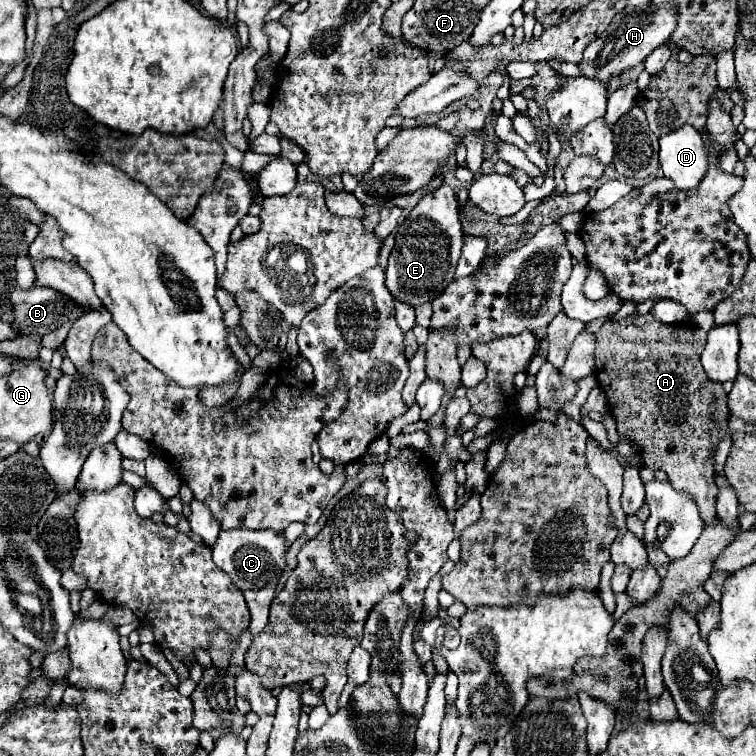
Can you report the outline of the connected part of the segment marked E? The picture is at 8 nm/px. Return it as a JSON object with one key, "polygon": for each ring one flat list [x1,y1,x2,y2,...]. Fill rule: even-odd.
{"polygon":[[441,184,429,198,421,198,395,234,395,248,389,256,385,284,395,300,409,306,431,302,455,276,461,254,463,228,459,220,459,202,449,184]]}

